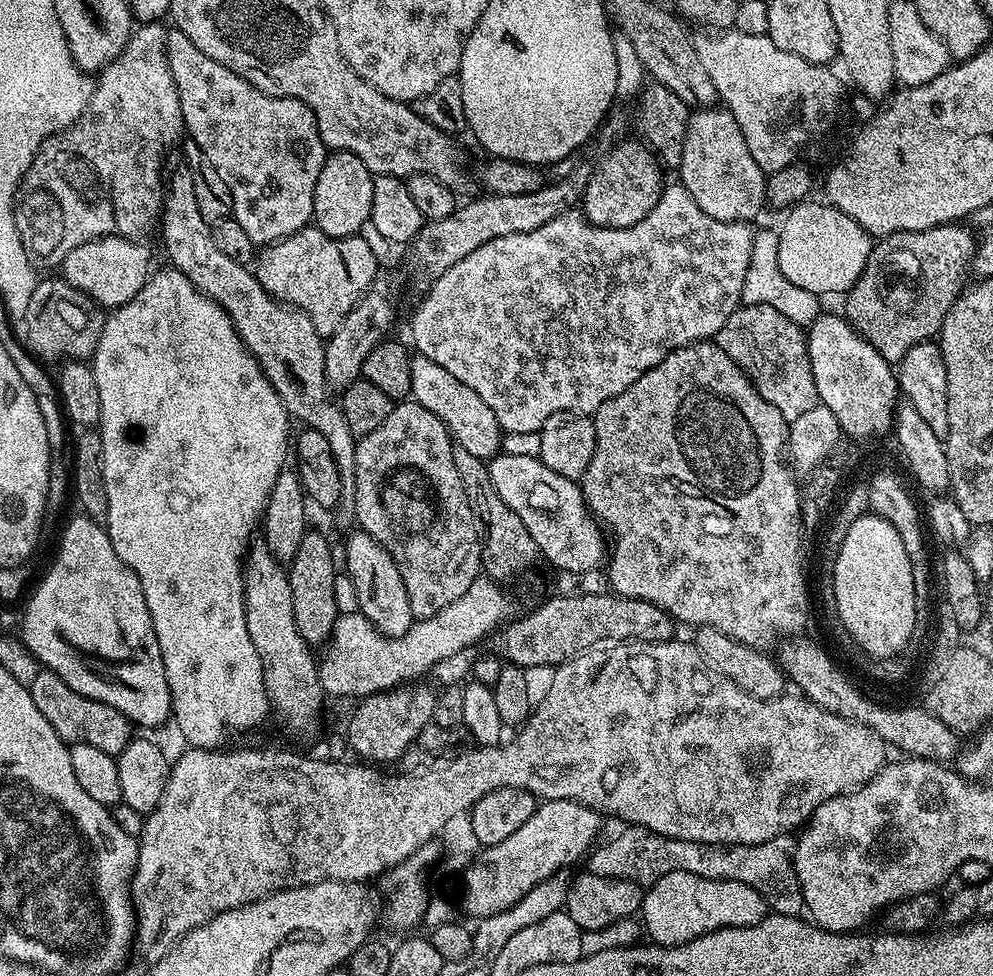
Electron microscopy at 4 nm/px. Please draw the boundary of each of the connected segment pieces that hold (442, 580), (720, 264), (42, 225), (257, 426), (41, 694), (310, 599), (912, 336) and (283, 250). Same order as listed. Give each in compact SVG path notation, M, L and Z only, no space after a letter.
M412 398L397 403L378 430L370 430L370 434L357 439L354 482L357 525L394 558L398 574L406 582L413 617L425 620L437 616L450 602L462 598L482 572L482 532L468 505L466 490L462 490L462 478L458 478L458 466L454 466L454 441L443 421Z
M679 182L669 183L663 190L659 198L659 202L655 204L654 210L642 218L640 226L636 223L632 227L628 227L628 232L622 232L619 228L614 228L614 236L612 236L612 248L614 248L614 258L600 258L598 260L588 260L586 252L588 246L602 246L602 240L610 240L610 232L606 232L608 236L602 238L602 232L592 232L589 228L585 228L581 220L578 219L580 212L573 210L570 212L563 212L558 218L554 218L550 222L546 222L542 226L538 226L534 230L526 230L525 233L506 234L504 238L494 238L494 242L486 242L482 246L478 246L478 250L474 250L470 254L466 254L466 258L462 258L462 262L454 262L454 266L450 266L438 279L433 280L428 292L424 296L424 301L416 308L416 313L412 316L412 340L411 343L416 343L415 351L421 356L430 359L431 362L438 363L447 373L454 374L460 382L464 382L466 386L470 386L470 390L474 390L474 394L478 394L478 398L482 398L482 402L486 402L486 406L490 406L490 410L494 410L494 418L498 418L501 429L504 432L513 432L514 434L530 434L531 432L539 432L540 428L546 422L546 418L550 418L550 414L558 414L559 412L582 412L585 414L594 414L598 410L598 406L602 406L602 402L606 402L610 398L614 398L618 394L622 394L622 390L626 390L626 386L634 386L634 382L638 382L638 378L642 378L642 374L646 374L646 370L650 370L654 366L658 366L658 362L662 362L662 358L666 358L666 354L670 354L675 348L681 348L687 344L694 344L702 340L715 337L718 330L722 330L722 326L726 322L726 318L730 318L730 314L734 314L734 310L741 307L742 301L740 295L742 294L742 286L746 282L746 270L748 269L748 253L746 251L746 236L744 240L744 224L731 224L730 222L722 222L718 218L710 218L710 214L706 214L704 210L699 208L698 202L694 202L694 198L690 198L690 190L686 190L683 184Z
M160 22L141 23L133 31L132 37L126 42L122 54L118 56L114 63L109 64L103 72L99 73L92 90L90 102L82 115L69 128L63 128L60 132L55 132L54 135L48 137L44 145L36 151L34 162L28 168L28 173L24 175L24 181L22 181L17 191L12 213L16 219L18 238L22 238L22 246L37 269L59 269L60 263L66 258L66 254L70 254L70 250L78 250L78 246L82 246L86 242L94 242L103 236L140 238L143 237L143 232L148 232L151 228L153 231L159 225L160 210L164 206L164 194L166 191L166 176L163 171L160 173L160 167L164 164L164 151L176 139L179 141L185 135L182 106L180 105L176 83L170 74L170 66L166 58L166 38L168 37L169 29L167 27L163 28L164 26Z
M165 266L149 275L146 286L130 302L120 308L113 308L104 317L102 338L91 358L94 382L98 382L98 399L102 401L102 414L98 431L102 438L102 466L104 467L104 485L108 518L106 527L108 537L114 546L114 554L134 570L140 579L142 594L146 598L146 610L154 622L154 634L158 634L161 646L162 662L165 664L166 682L169 683L172 699L171 719L176 720L176 728L184 735L184 744L194 748L215 749L216 744L227 732L244 732L247 728L256 728L267 716L270 716L268 694L264 685L262 662L254 642L250 642L250 630L246 630L246 606L244 605L244 566L248 549L253 543L252 531L261 527L270 490L278 474L286 466L290 456L290 417L282 398L270 386L264 377L260 364L248 353L248 349L234 330L230 318L218 302L202 294L176 268Z
M40 670L32 685L28 686L28 692L34 698L36 707L35 715L46 718L50 726L64 739L64 743L71 746L85 744L86 746L98 746L111 756L119 756L122 750L134 738L134 725L131 720L114 706L106 706L104 702L94 702L66 686L58 674L47 670Z
M315 530L305 532L302 546L298 546L298 554L294 554L286 571L294 598L294 622L298 622L298 634L302 634L309 646L327 644L332 637L334 622L341 616L334 603L334 578L338 575L338 560L332 557L327 538Z
M957 222L939 224L921 232L893 232L873 247L858 282L843 297L842 315L861 338L878 350L878 354L899 358L914 346L939 337L950 306L954 306L965 287L964 275L969 275L972 255L976 252L977 237L972 237L971 230L964 226Z
M315 226L298 230L287 236L285 240L278 241L277 244L267 245L254 260L256 280L281 304L299 308L300 311L305 312L310 322L314 322L314 330L318 330L322 338L336 333L338 326L342 326L346 314L350 314L350 310L356 308L356 304L364 293L372 287L372 281L378 275L376 267L378 267L376 255L370 250L370 246L366 246L363 235L334 238L327 236L321 228Z

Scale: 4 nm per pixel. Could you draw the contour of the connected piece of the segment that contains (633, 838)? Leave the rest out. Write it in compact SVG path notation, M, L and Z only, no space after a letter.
M624 826L621 829L613 840L591 849L586 860L587 871L595 876L629 880L641 886L657 884L671 872L698 874L711 880L733 880L750 886L750 890L758 893L775 915L800 916L805 911L802 890L794 870L795 835L770 838L770 842L761 844L703 844L670 838L639 826Z

